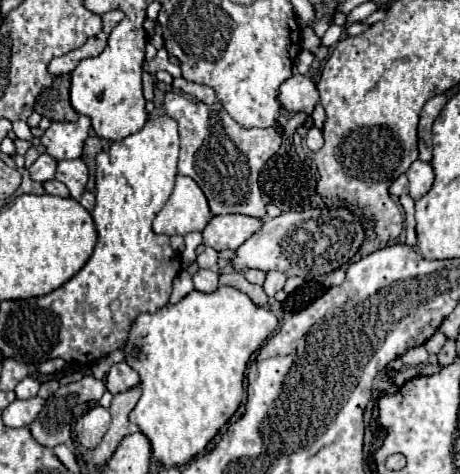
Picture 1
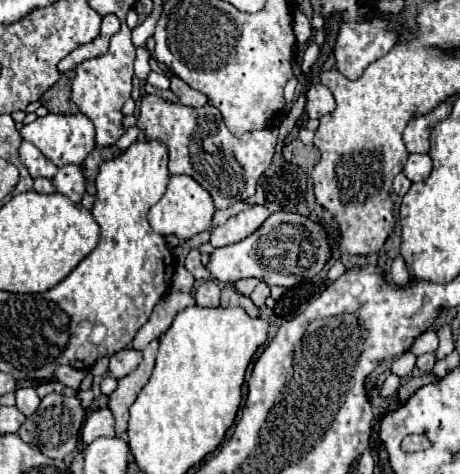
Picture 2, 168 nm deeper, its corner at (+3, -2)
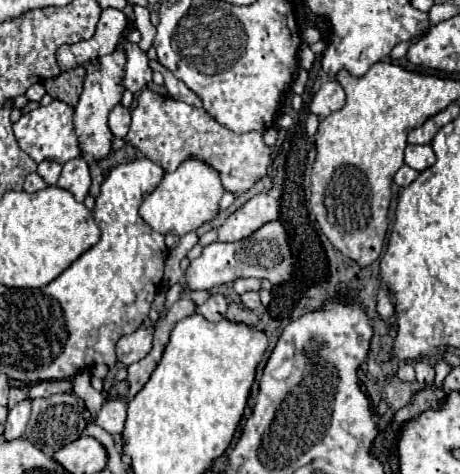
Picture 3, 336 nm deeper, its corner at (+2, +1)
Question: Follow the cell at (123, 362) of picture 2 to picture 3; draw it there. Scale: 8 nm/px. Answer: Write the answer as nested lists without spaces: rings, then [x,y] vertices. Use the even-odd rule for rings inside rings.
[[[144,321],[132,335],[120,337],[120,341],[116,343],[118,361],[122,365],[132,365],[144,359],[152,349],[152,331],[154,327],[150,325],[150,321]]]

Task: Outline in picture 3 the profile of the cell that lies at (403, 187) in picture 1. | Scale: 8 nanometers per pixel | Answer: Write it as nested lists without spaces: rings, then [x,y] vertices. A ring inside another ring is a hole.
[[[402,165],[402,167],[398,169],[398,173],[394,175],[394,183],[400,185],[400,187],[408,187],[416,177],[418,177],[418,171],[416,171],[416,169],[412,169],[412,167],[408,167],[408,165]]]

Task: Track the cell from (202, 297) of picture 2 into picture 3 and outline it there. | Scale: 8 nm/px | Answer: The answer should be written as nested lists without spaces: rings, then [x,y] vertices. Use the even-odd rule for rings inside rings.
[[[212,293],[208,297],[208,301],[202,307],[198,307],[198,313],[204,315],[208,321],[220,321],[220,319],[224,319],[226,309],[228,309],[228,301],[224,299],[224,295]]]

